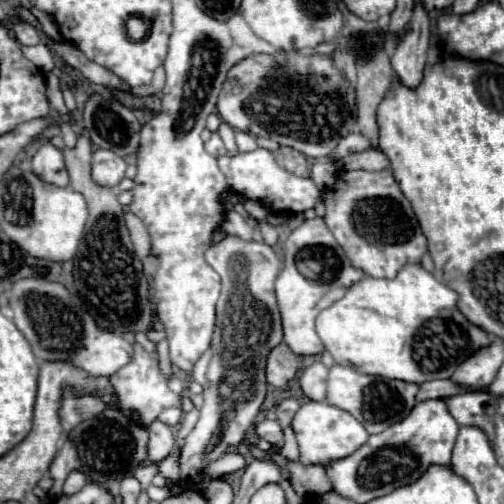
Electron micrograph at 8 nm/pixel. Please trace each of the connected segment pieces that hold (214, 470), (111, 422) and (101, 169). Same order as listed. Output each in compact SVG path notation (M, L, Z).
M229 453L229 455L221 455L215 463L211 463L203 473L211 475L211 477L221 477L225 473L233 473L237 469L243 469L247 465L245 457L237 455L237 453Z
M105 411L97 419L83 421L79 427L75 427L69 435L63 437L61 451L55 455L49 467L49 477L53 479L49 495L51 497L61 495L63 481L71 471L81 471L89 483L97 485L107 485L107 481L131 475L131 471L139 467L147 457L147 441L149 441L147 431L143 427L133 427L129 419L125 419L117 411Z
M97 149L93 153L93 179L103 187L115 187L125 177L127 163L113 151Z

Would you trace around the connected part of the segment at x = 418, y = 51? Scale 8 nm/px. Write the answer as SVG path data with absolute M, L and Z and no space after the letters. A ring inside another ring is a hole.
M417 1L405 31L397 41L395 55L391 57L393 71L403 81L403 85L417 87L421 83L429 47L431 47L429 13L425 11L423 3Z

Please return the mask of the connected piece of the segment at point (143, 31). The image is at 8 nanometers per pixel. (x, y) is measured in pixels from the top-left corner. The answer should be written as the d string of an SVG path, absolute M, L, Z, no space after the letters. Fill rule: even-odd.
M131 17L127 21L127 33L129 33L131 39L139 41L139 39L143 39L147 35L147 23L143 19L139 19L139 17Z

